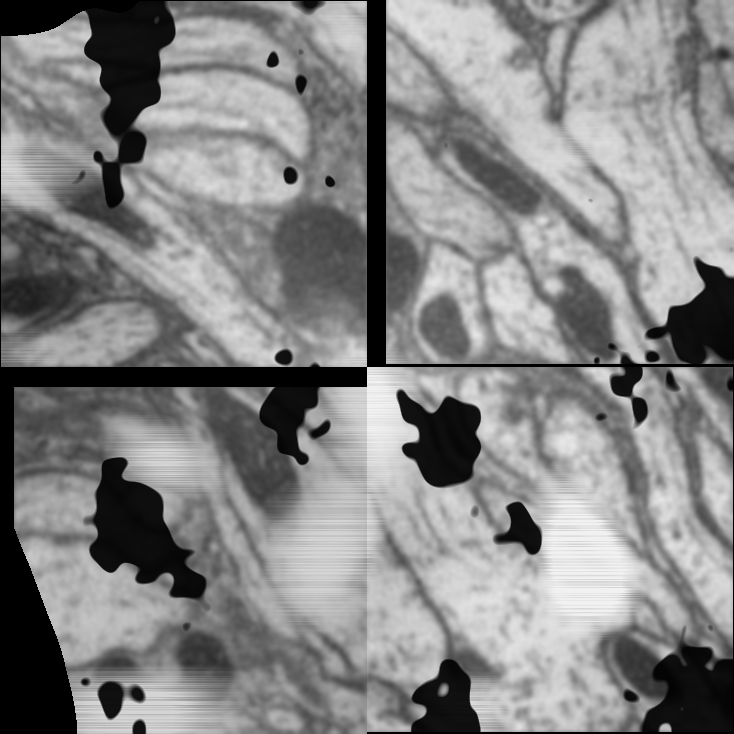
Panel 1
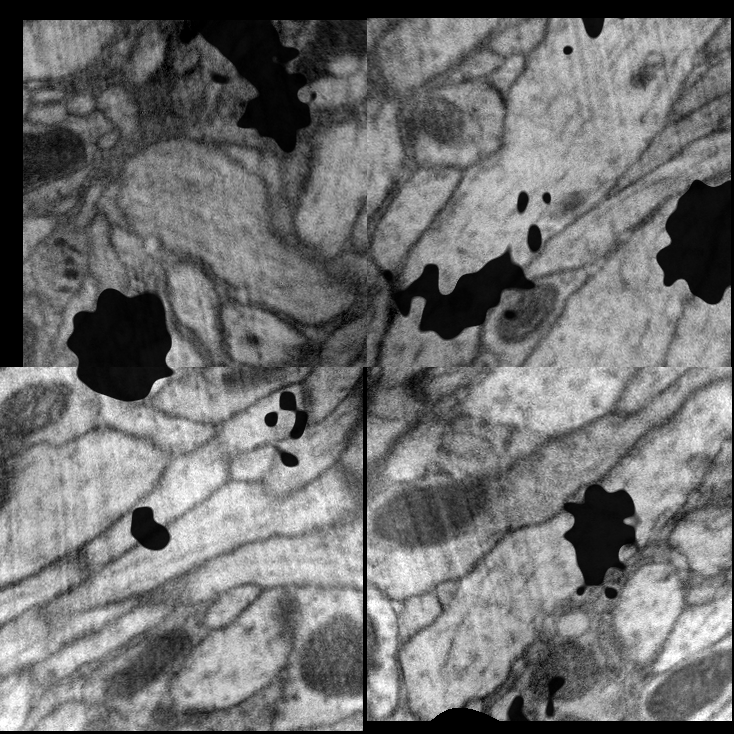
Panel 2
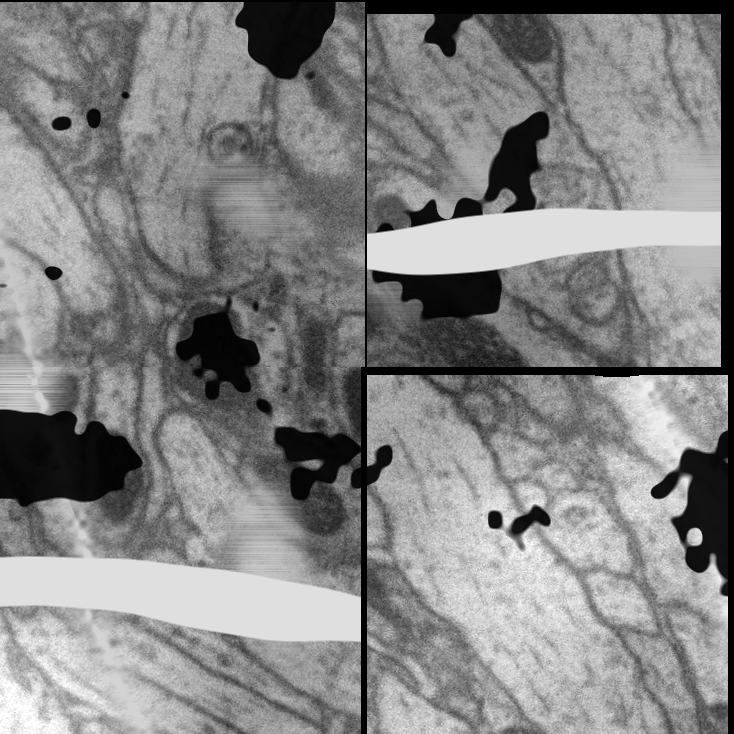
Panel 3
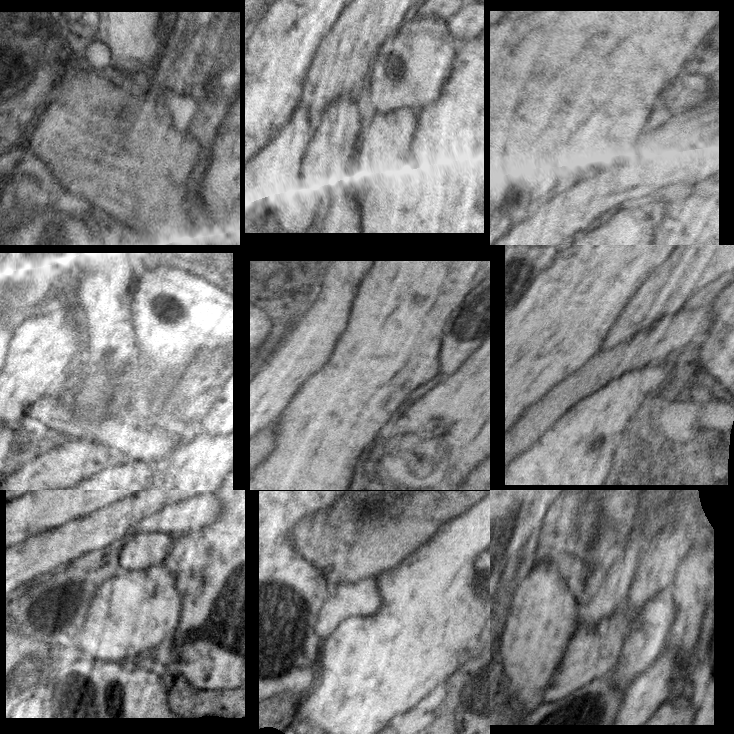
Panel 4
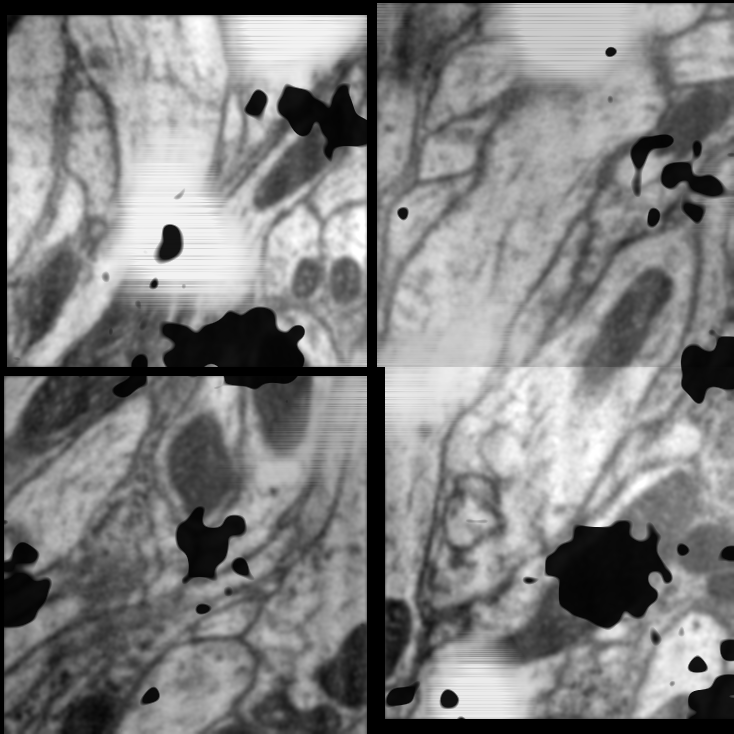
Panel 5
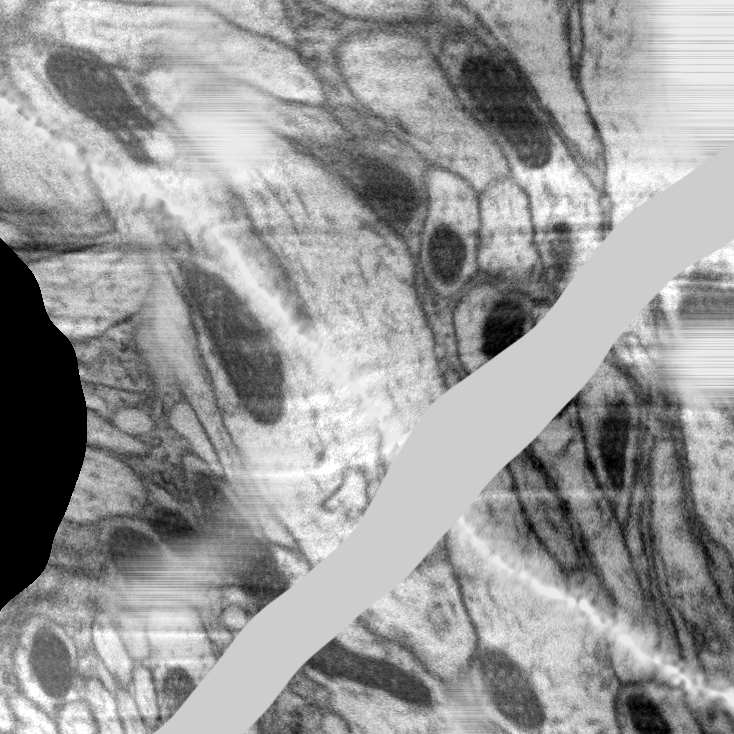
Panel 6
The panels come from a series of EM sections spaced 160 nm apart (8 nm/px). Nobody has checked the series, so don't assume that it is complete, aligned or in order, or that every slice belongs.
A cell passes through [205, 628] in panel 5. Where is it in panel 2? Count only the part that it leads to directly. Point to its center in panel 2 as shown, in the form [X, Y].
[226, 608]

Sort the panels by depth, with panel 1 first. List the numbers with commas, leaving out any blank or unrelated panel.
1, 6, 5, 3, 4, 2

